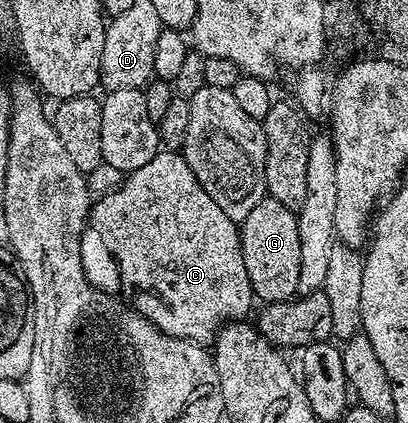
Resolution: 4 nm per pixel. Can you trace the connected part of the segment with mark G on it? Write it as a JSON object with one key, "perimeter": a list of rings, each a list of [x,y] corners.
{"perimeter":[[[267,195],[263,201],[256,203],[256,207],[252,207],[248,219],[240,222],[238,234],[244,267],[248,267],[248,279],[259,302],[289,301],[298,292],[301,263],[297,219],[295,210],[284,207],[284,203]]]}

